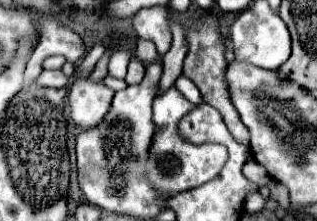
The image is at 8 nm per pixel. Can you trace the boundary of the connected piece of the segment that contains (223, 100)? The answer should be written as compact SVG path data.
M206 17L204 21L198 21L198 23L190 25L188 27L188 45L190 45L190 51L188 51L186 61L184 61L184 75L196 83L196 87L200 89L202 101L216 107L222 113L230 135L238 143L248 145L250 143L250 133L248 133L246 125L240 121L234 105L228 101L228 89L226 89L226 81L224 81L224 69L226 69L228 63L224 59L224 39L222 39L218 21L214 17Z

